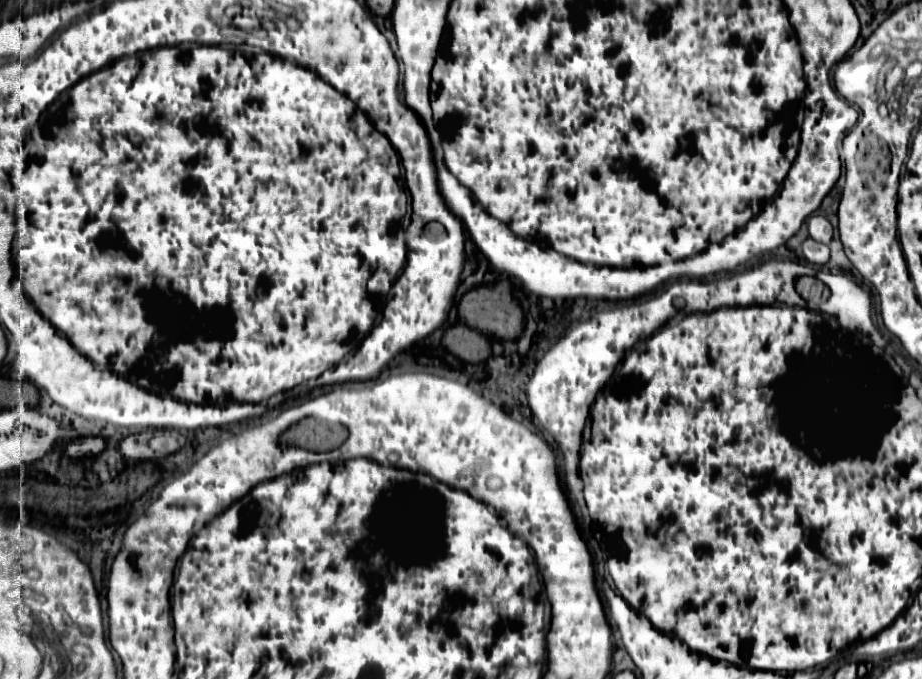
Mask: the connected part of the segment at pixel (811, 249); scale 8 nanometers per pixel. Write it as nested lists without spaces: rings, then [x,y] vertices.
[[[809,237],[803,241],[803,255],[809,263],[825,265],[829,261],[829,247],[823,243],[817,243],[815,239]]]

